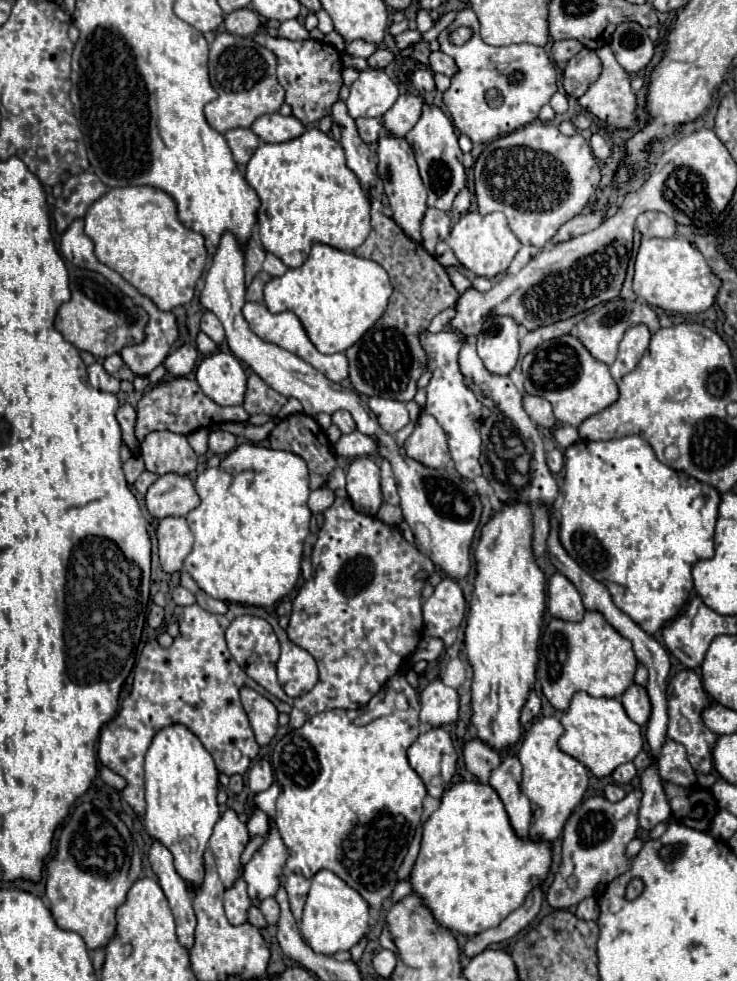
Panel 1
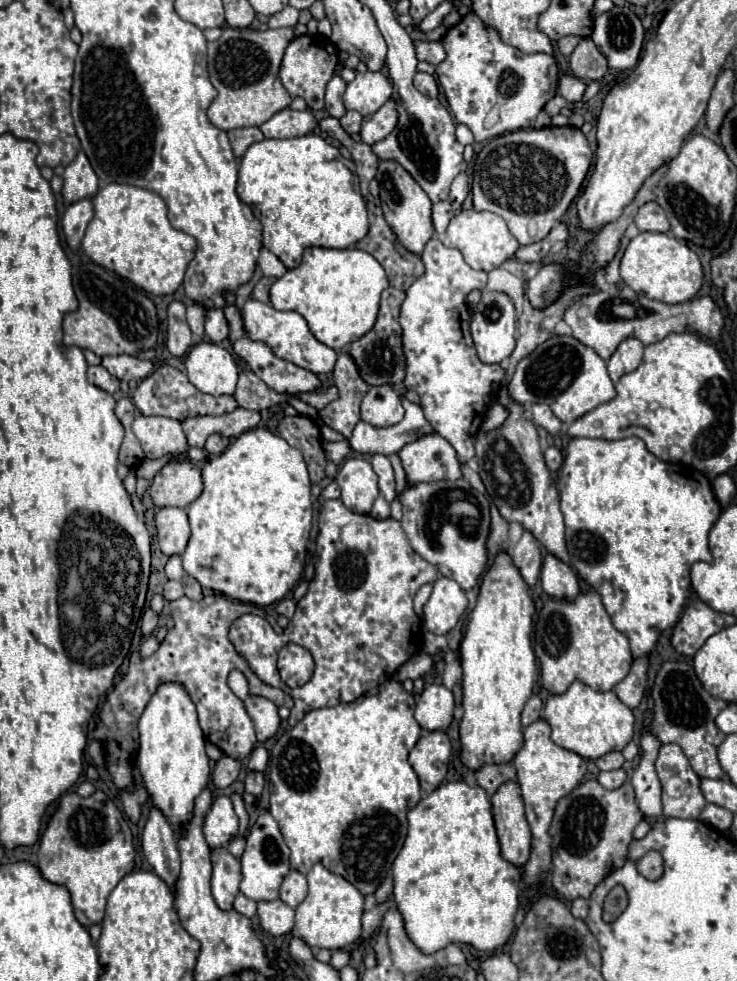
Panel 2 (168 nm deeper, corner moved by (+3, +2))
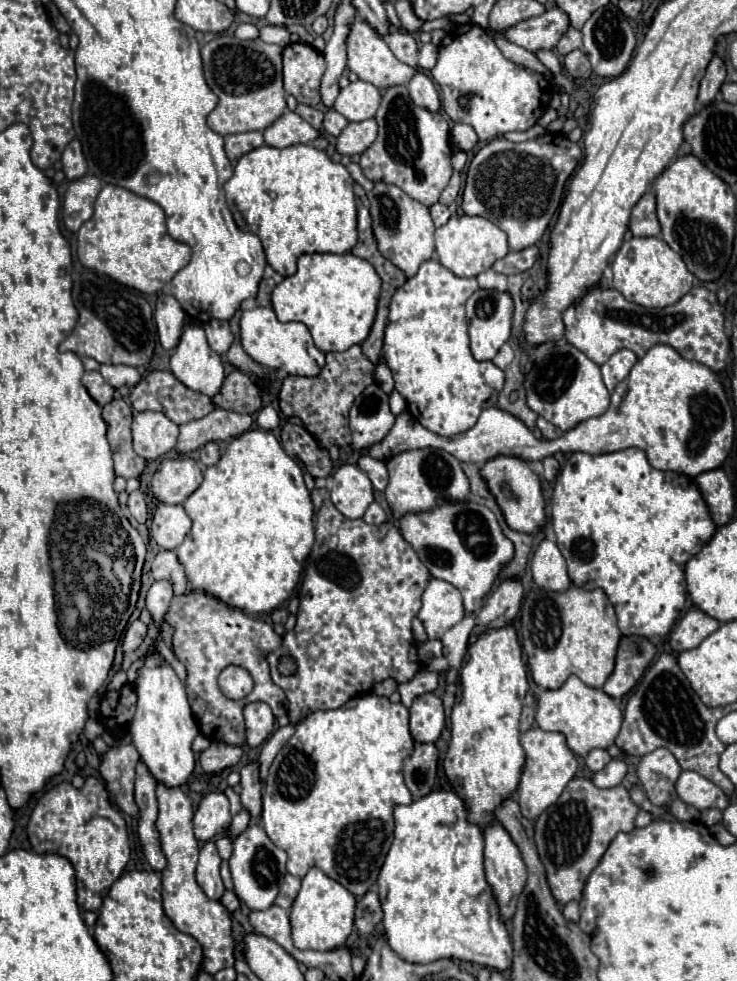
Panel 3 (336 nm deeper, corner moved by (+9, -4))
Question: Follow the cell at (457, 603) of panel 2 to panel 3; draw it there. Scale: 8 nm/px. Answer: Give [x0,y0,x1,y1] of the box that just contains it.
[419,578,465,638]

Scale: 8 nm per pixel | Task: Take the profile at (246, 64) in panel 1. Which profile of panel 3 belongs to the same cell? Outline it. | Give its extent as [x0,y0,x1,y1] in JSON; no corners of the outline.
[201,34,285,136]

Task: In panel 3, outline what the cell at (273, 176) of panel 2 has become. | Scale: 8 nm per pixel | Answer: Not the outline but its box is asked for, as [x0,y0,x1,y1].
[225,144,357,276]

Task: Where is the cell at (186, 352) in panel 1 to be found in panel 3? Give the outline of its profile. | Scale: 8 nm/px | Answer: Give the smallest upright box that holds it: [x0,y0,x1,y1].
[155,294,185,350]

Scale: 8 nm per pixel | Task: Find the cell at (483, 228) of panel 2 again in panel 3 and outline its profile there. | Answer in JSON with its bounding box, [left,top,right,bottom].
[435,216,509,278]

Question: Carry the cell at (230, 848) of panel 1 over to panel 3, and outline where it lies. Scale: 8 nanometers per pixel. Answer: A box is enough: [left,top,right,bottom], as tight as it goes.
[193,792,231,842]

